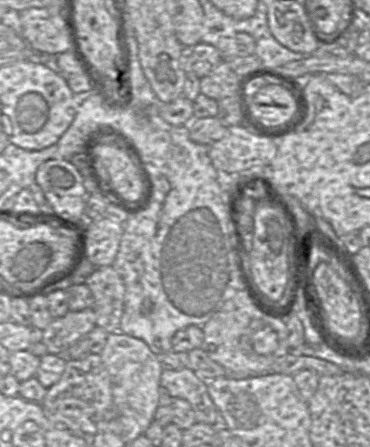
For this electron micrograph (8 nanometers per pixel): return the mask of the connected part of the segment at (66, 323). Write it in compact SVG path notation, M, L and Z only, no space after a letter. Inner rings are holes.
M92 308L69 311L64 316L53 319L40 333L40 339L49 354L57 355L66 353L75 342L86 337L95 327L96 316Z

